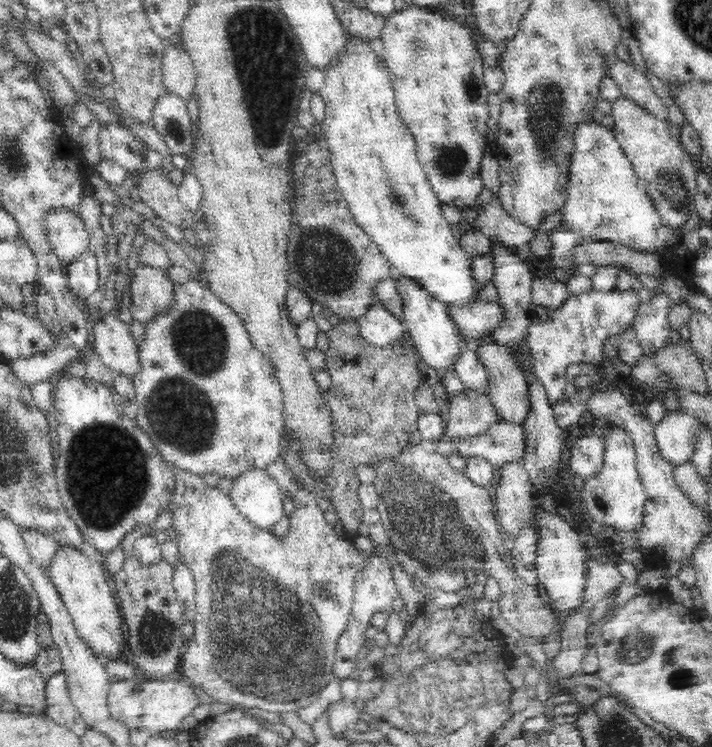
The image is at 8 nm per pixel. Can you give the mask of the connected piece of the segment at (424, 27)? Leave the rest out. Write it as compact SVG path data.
M413 5L386 17L380 39L384 43L382 59L395 90L396 112L416 139L418 160L437 200L458 209L474 205L483 189L481 162L485 151L491 148L486 138L490 90L482 77L484 65L470 29L462 27L446 10Z

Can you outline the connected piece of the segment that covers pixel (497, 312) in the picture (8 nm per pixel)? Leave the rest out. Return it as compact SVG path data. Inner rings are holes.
M478 301L470 304L468 308L462 308L462 310L460 308L458 310L457 308L448 309L448 313L456 326L459 326L458 330L466 340L490 335L496 325L506 320L504 307L498 301Z

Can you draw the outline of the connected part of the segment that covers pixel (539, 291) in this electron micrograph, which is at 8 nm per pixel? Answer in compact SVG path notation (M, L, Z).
M534 273L531 286L531 298L535 305L558 310L564 306L568 298L574 294L570 293L565 283L552 280L548 275Z

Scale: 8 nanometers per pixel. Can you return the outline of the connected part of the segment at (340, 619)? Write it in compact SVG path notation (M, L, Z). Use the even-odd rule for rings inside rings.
M278 457L272 464L268 465L268 468L266 471L268 471L268 474L279 484L279 487L282 489L283 494L287 494L292 498L292 502L294 502L295 510L289 515L289 530L287 532L287 535L283 538L277 538L275 535L272 534L271 531L262 531L260 529L256 529L256 527L252 526L246 520L243 516L243 514L236 510L235 504L233 503L233 500L229 497L228 494L222 493L219 489L215 488L214 486L208 485L206 481L203 479L203 477L198 476L197 474L194 474L192 472L188 472L186 470L180 470L179 468L175 468L175 466L170 465L170 469L172 469L172 473L174 473L174 488L172 492L172 498L170 498L170 502L168 504L168 509L166 510L166 516L168 519L170 519L169 526L172 526L175 530L175 538L174 540L177 543L177 547L179 548L179 553L181 554L181 560L185 562L191 569L195 578L195 591L196 591L196 604L197 604L197 612L194 617L194 636L190 640L186 642L185 645L185 651L182 654L181 658L181 665L179 671L181 671L184 674L184 677L187 678L187 680L192 684L192 686L201 687L206 695L208 695L210 698L213 699L213 701L218 701L220 703L224 703L227 705L235 706L237 707L245 707L248 709L260 709L264 710L266 712L278 712L278 713L294 713L297 714L297 712L300 709L305 709L312 703L316 702L319 698L318 696L322 692L322 690L331 682L332 678L334 678L333 674L333 665L336 659L336 652L337 652L337 646L338 641L340 640L340 636L342 636L342 633L344 630L346 630L346 627L349 623L349 618L351 614L351 608L353 605L353 581L356 580L356 573L360 570L362 566L364 566L364 562L367 561L367 559L370 556L373 556L374 554L376 556L388 556L387 551L382 551L378 545L373 545L375 550L372 555L367 555L365 552L362 552L358 550L358 548L350 549L348 547L348 543L346 541L346 538L342 536L341 531L338 526L334 526L328 521L326 521L326 518L324 516L324 511L318 504L316 503L316 494L312 492L311 490L308 490L305 486L301 486L299 483L299 480L296 480L296 477L294 476L294 471L286 464L286 461L282 457Z

